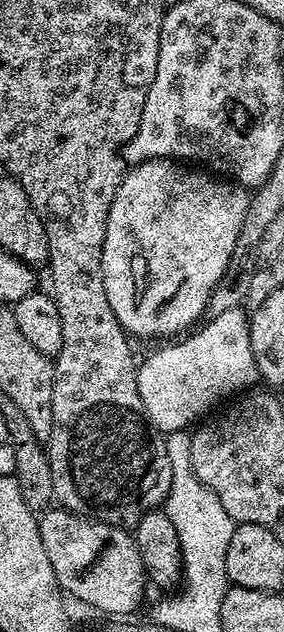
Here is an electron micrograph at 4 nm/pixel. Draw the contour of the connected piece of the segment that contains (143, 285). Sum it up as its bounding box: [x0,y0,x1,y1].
[102,157,251,339]

